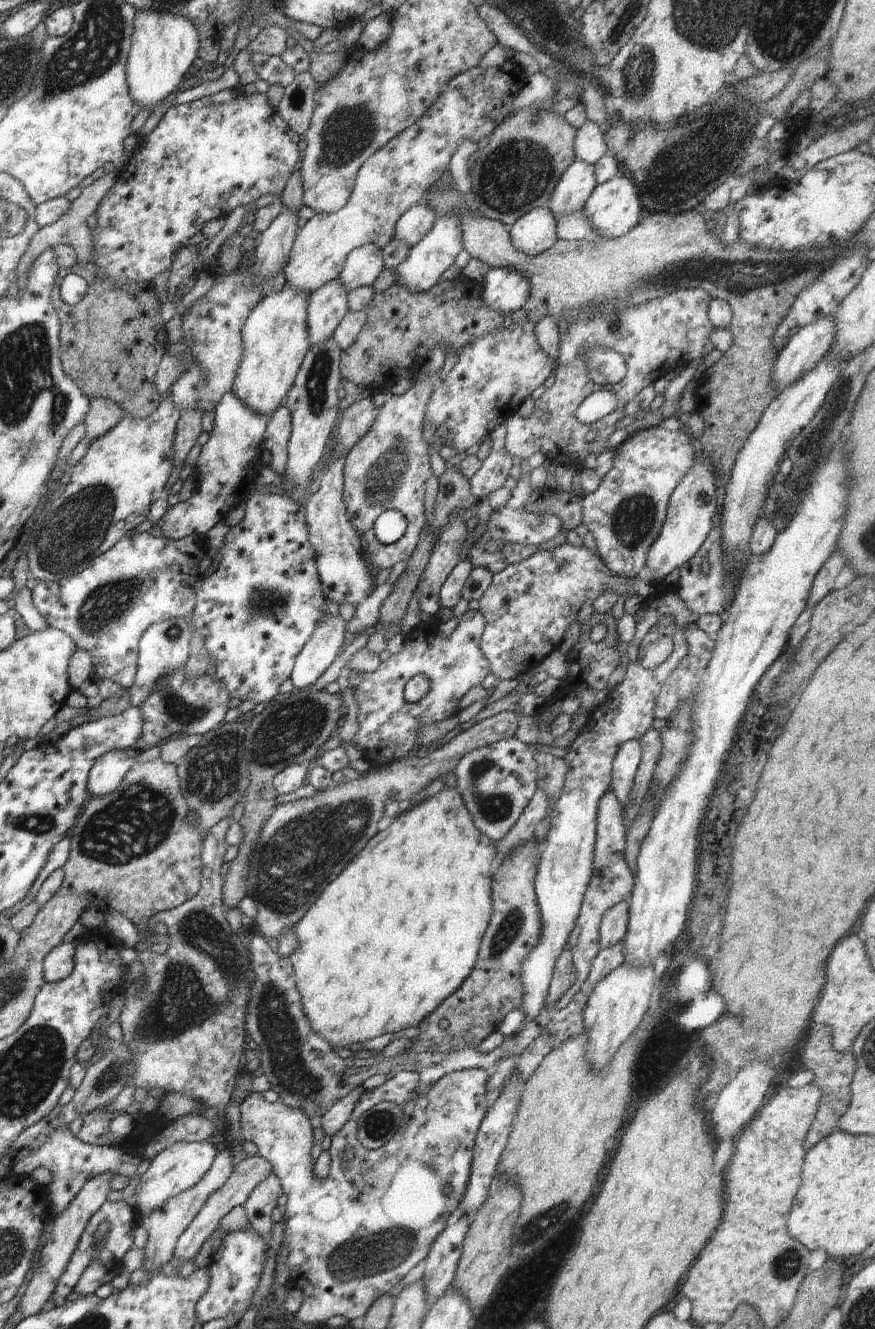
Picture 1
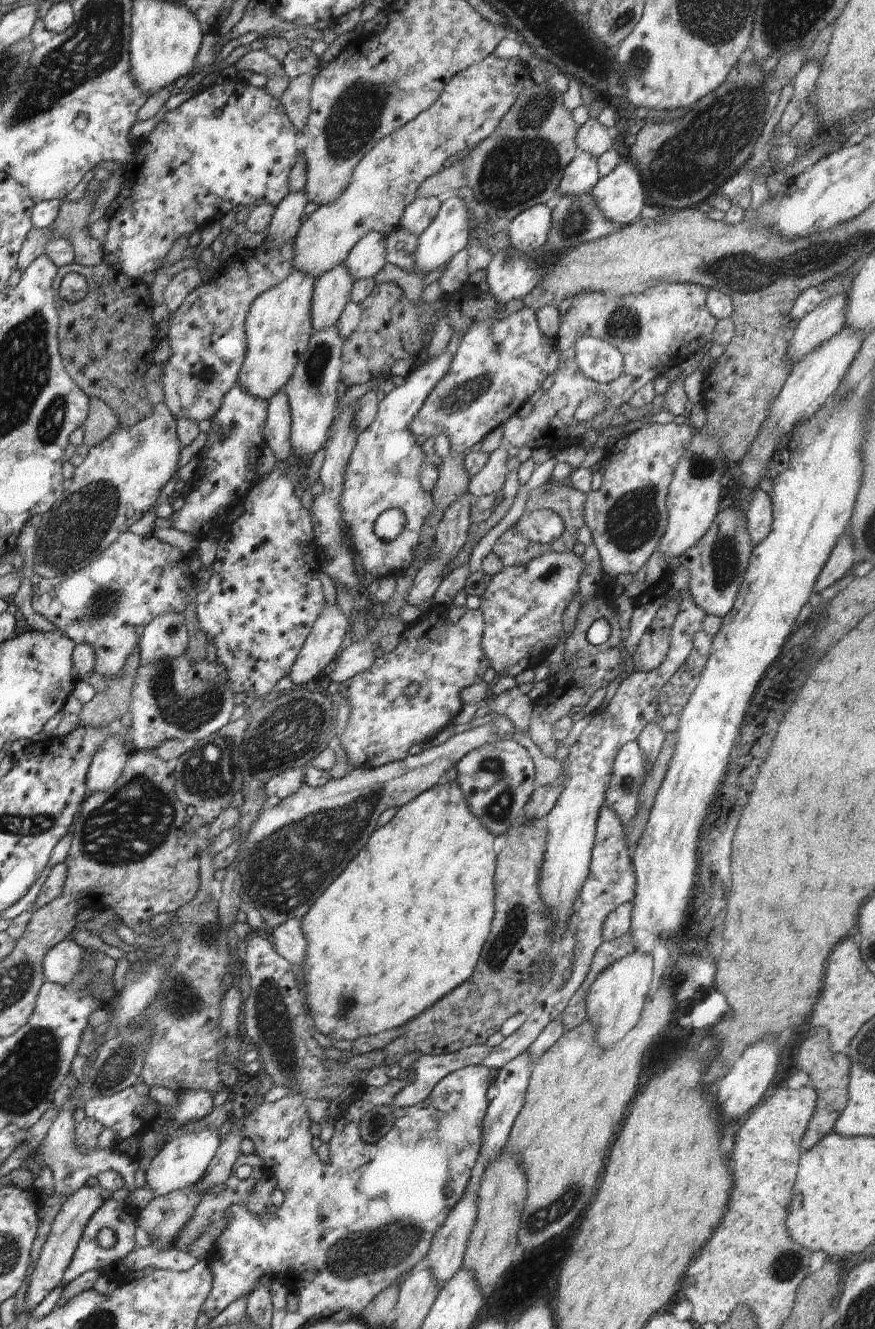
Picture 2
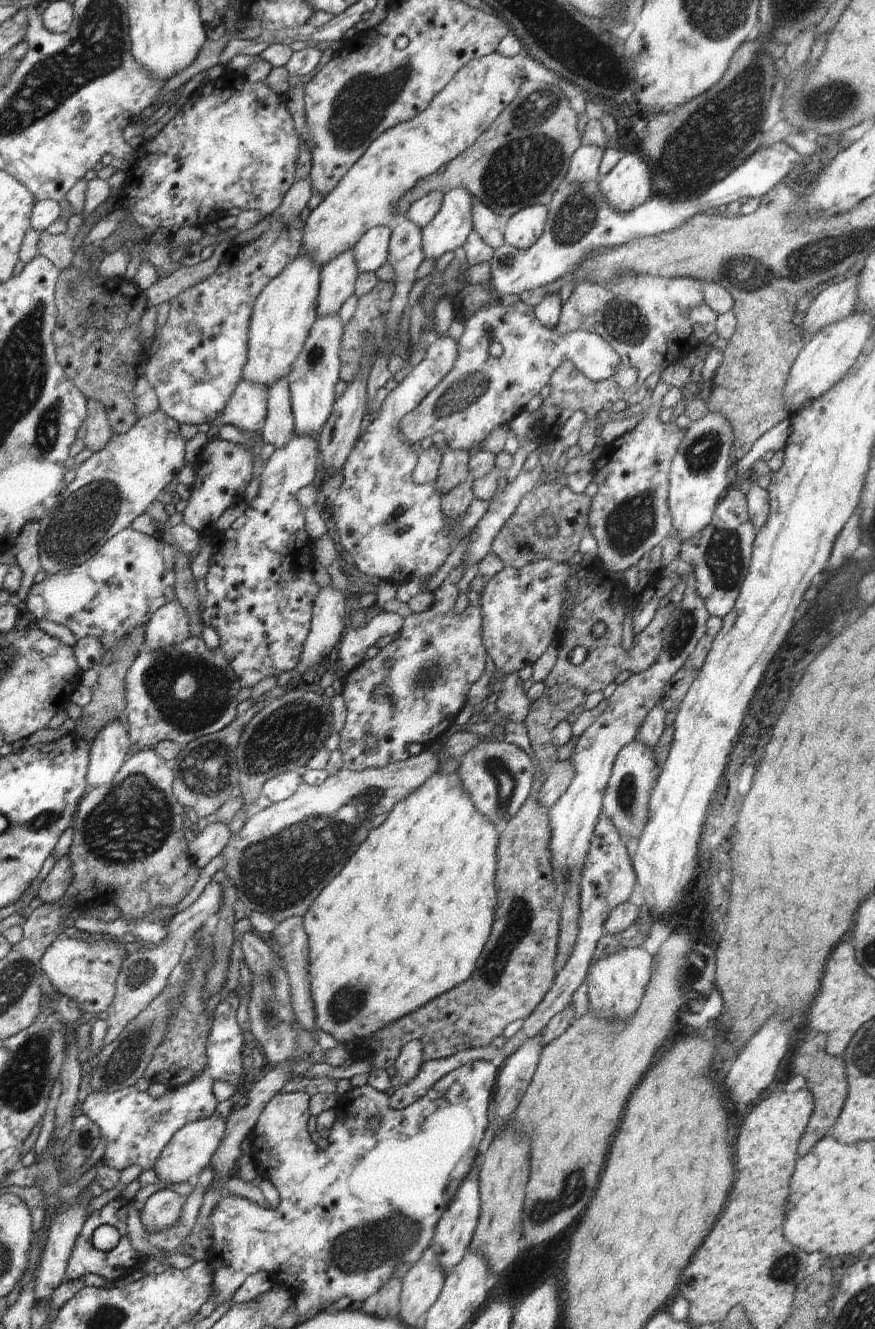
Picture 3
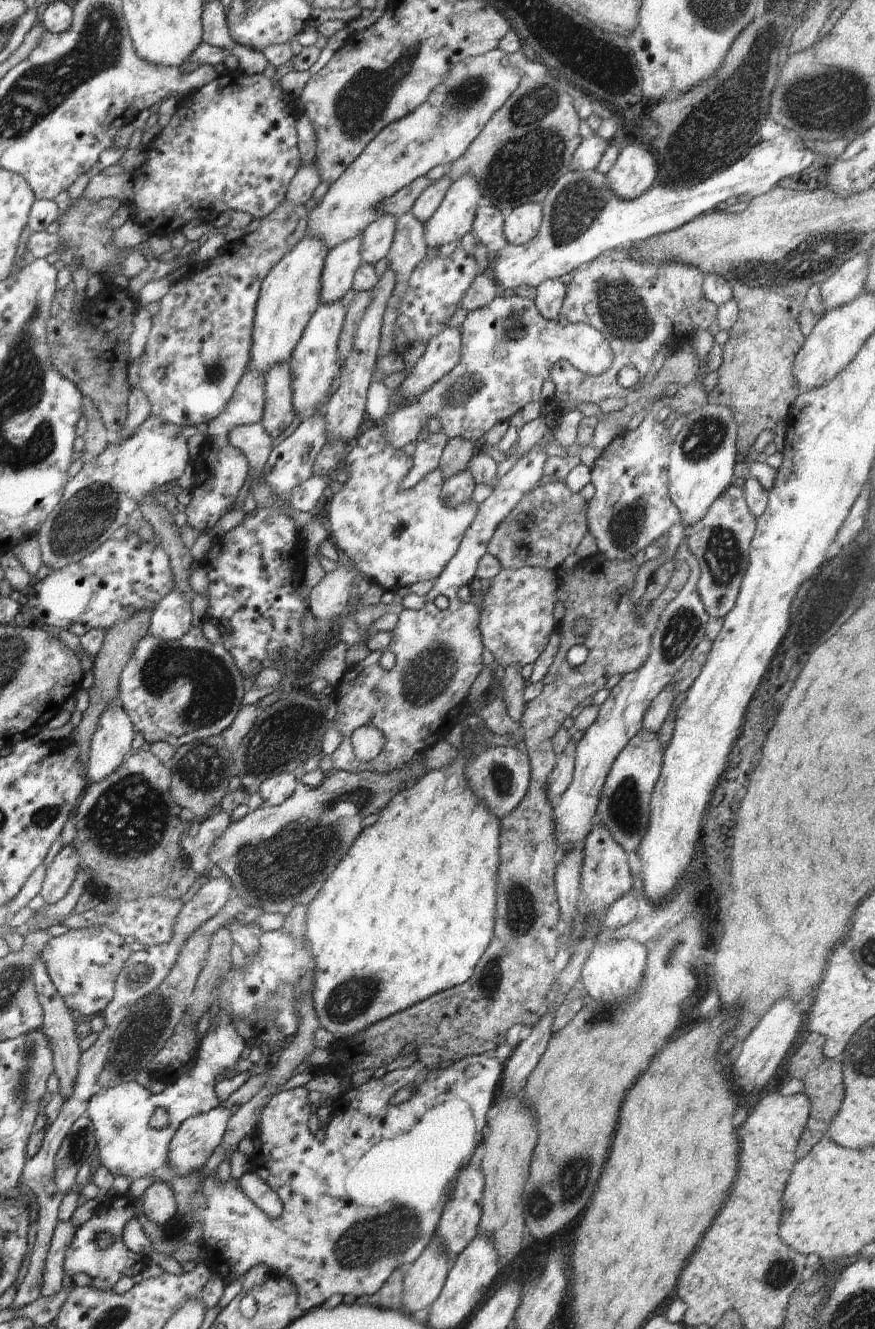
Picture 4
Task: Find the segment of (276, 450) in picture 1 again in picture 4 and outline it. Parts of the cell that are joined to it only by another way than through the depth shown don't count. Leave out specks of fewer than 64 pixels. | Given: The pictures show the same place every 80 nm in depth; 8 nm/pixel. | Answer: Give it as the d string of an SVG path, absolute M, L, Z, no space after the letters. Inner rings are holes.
M278 362L264 374L264 411L260 424L272 438L278 438L292 424L292 374L289 362Z

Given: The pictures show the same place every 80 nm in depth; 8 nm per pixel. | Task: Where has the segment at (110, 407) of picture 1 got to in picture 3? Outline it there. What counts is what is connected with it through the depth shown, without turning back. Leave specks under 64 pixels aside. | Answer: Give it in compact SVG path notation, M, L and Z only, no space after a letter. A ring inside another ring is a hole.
M88 399L86 402L87 414L86 419L86 434L84 434L85 448L92 453L100 452L113 436L112 428L106 420L106 412L100 406L100 402Z

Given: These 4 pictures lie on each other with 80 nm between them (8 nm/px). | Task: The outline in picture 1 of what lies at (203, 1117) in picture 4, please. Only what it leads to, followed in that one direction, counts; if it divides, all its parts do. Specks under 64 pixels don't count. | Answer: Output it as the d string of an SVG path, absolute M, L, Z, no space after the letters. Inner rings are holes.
M211 1138L201 1142L176 1142L173 1146L162 1150L151 1160L150 1167L140 1178L130 1204L138 1208L142 1216L150 1216L152 1210L158 1210L172 1196L196 1186L204 1174L210 1171L210 1166L220 1150L216 1148L215 1143Z

